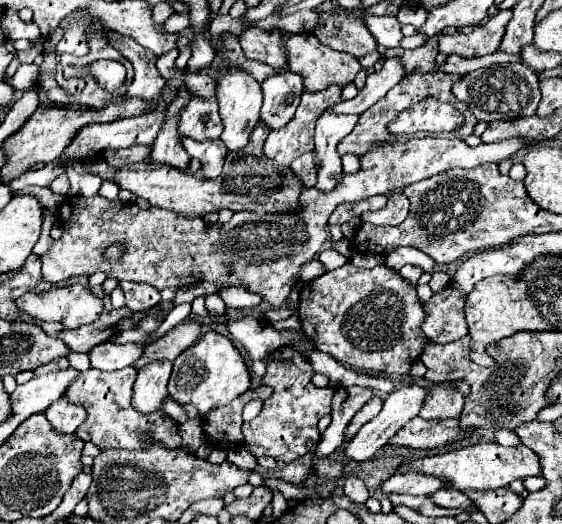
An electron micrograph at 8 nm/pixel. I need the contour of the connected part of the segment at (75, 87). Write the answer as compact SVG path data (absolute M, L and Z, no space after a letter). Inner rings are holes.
M58 68L58 76L56 76L56 80L60 82L60 86L62 86L70 96L82 92L82 88L84 88L84 78L82 78L82 76L78 76L78 78L64 78L60 70L62 70L62 68Z

